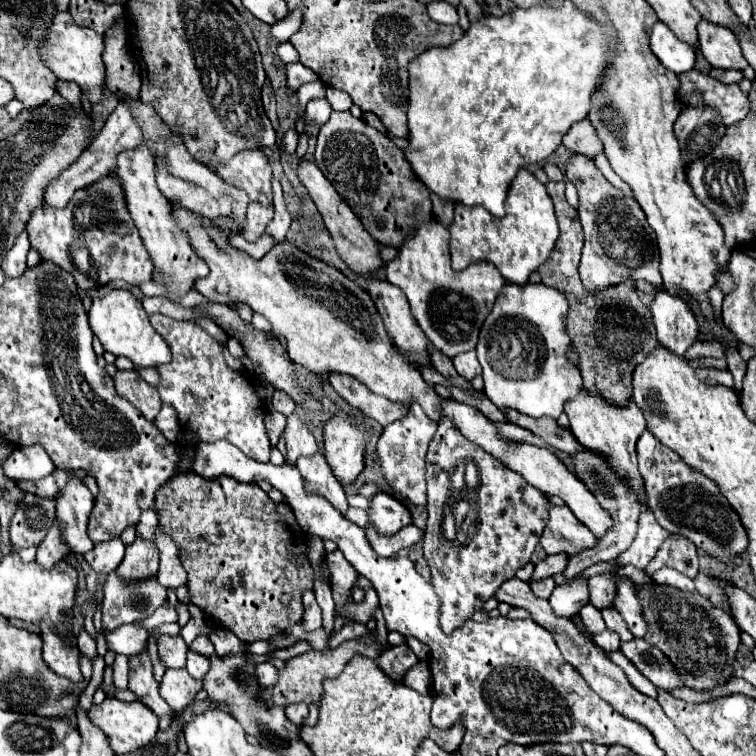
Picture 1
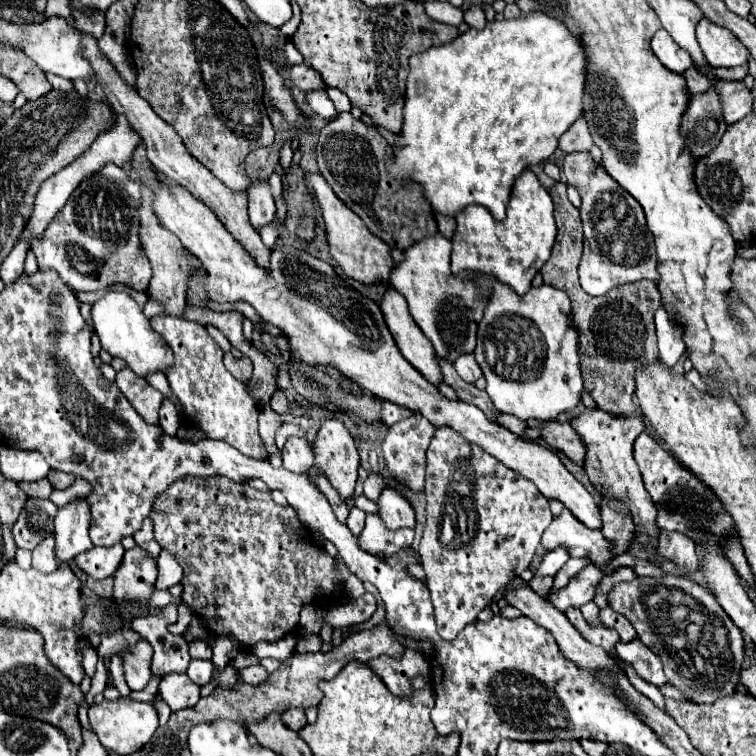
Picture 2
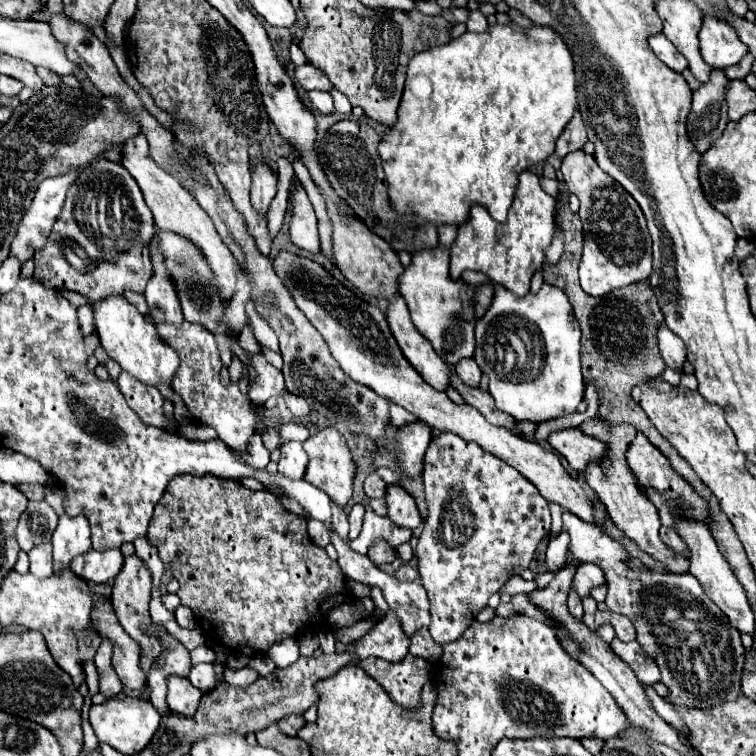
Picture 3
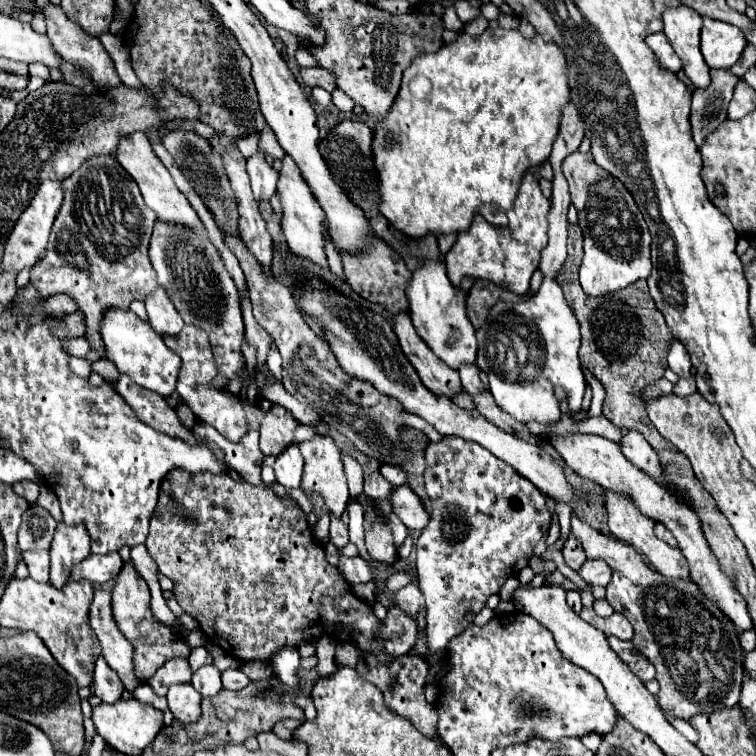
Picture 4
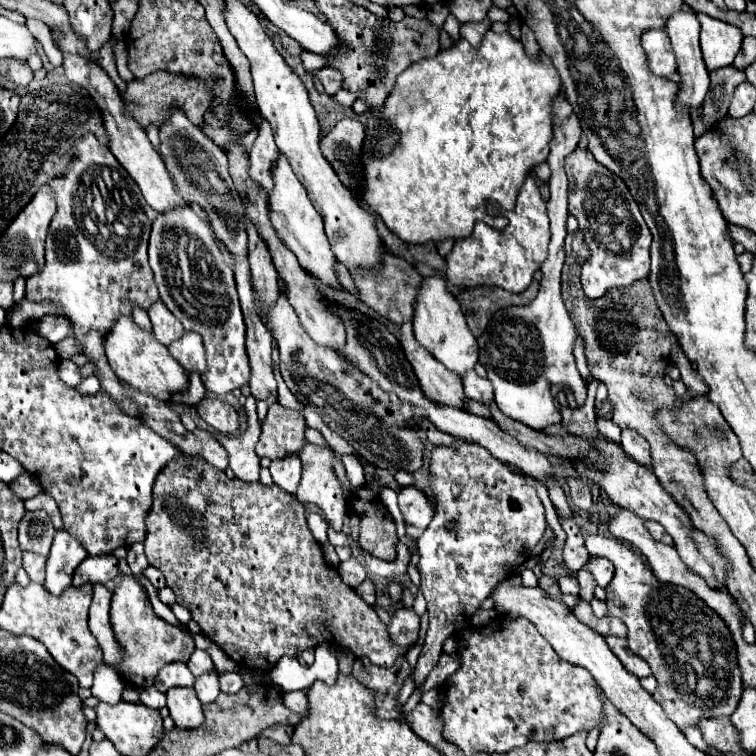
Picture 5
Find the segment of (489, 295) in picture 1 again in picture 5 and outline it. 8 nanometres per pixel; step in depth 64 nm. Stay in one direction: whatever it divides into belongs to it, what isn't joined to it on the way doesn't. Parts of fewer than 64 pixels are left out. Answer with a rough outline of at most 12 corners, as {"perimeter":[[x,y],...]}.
{"perimeter":[[424,278],[414,338],[450,372],[478,362],[478,342],[446,280]]}

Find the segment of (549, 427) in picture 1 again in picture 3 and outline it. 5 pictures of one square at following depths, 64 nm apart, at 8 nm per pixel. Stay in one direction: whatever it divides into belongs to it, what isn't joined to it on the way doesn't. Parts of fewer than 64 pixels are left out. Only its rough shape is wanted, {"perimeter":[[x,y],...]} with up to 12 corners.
{"perimeter":[[578,428],[548,442],[578,472],[608,458],[606,444]]}

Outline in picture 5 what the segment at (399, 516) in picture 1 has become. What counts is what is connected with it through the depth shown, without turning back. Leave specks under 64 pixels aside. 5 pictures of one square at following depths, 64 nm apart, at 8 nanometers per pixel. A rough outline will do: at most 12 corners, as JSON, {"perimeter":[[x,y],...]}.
{"perimeter":[[414,486],[398,492],[404,520],[422,528],[430,524],[434,506]]}

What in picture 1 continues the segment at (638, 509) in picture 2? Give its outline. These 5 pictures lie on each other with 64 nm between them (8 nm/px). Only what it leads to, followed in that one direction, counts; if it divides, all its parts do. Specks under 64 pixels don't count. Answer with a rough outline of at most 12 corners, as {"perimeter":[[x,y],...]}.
{"perimeter":[[582,390],[566,404],[570,430],[604,456],[648,510],[636,462],[646,420],[636,402]]}

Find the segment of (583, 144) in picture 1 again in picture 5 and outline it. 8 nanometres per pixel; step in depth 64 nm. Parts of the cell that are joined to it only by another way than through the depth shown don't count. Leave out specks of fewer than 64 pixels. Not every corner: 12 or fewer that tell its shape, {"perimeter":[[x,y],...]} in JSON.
{"perimeter":[[552,98],[550,250],[540,292],[478,338],[494,402],[534,430],[562,420],[552,388],[586,384],[560,298],[580,122]]}

